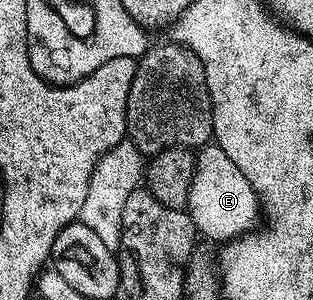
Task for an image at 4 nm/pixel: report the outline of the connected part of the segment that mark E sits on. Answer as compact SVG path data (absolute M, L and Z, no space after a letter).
M206 144L196 151L193 179L189 189L187 212L197 226L198 235L228 240L250 231L259 218L259 199L252 182L235 168L235 160L216 144Z

